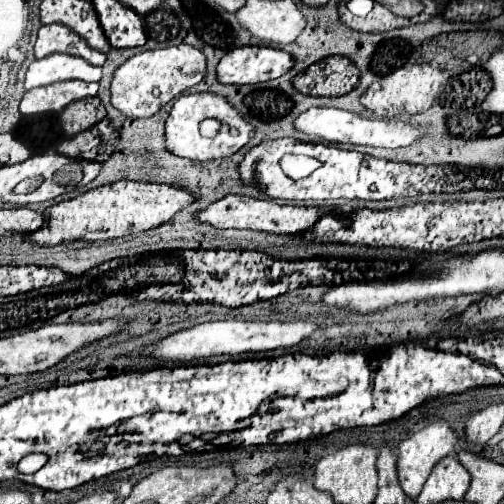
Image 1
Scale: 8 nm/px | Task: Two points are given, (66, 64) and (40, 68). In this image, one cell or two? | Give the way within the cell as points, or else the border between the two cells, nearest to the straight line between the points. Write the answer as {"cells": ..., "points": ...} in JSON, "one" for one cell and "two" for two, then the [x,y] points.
{"cells":"one","points":[[55,65]]}

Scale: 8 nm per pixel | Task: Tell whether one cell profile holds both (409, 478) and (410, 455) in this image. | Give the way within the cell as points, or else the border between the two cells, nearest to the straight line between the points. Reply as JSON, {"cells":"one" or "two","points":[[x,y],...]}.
{"cells":"one","points":[[403,469]]}

